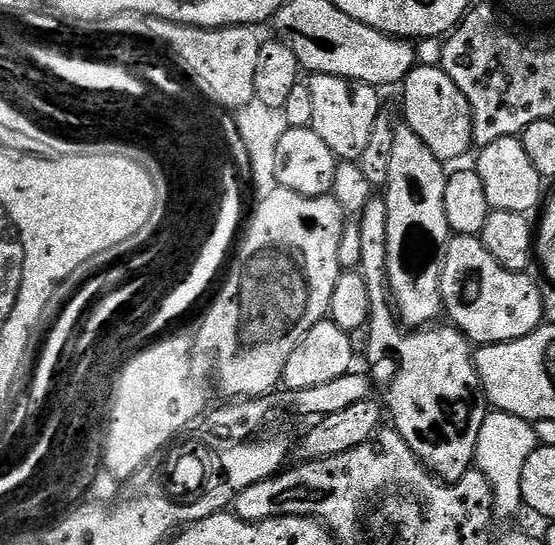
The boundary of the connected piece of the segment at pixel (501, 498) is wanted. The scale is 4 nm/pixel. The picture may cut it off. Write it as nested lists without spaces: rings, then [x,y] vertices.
[[[493,409],[486,414],[483,426],[479,429],[476,441],[474,464],[487,477],[492,487],[494,514],[498,517],[511,517],[522,508],[521,498],[522,469],[531,453],[539,444],[533,424],[527,419],[515,417],[511,413]]]

